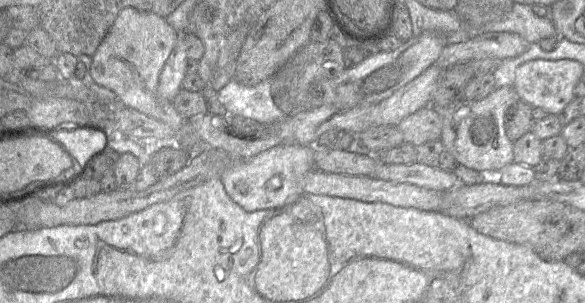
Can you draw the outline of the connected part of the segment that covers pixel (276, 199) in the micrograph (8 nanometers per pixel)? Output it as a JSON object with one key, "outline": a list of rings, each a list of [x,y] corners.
{"outline":[[[282,144],[249,159],[233,162],[221,175],[229,197],[247,212],[282,208],[303,194],[303,180],[314,169],[317,147]]]}

